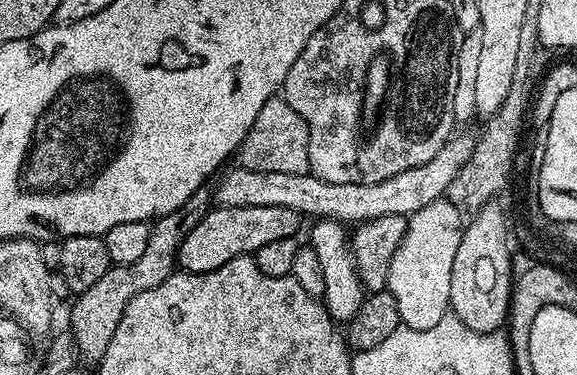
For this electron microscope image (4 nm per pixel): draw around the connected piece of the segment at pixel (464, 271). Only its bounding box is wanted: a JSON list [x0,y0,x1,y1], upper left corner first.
[449,203,513,333]

